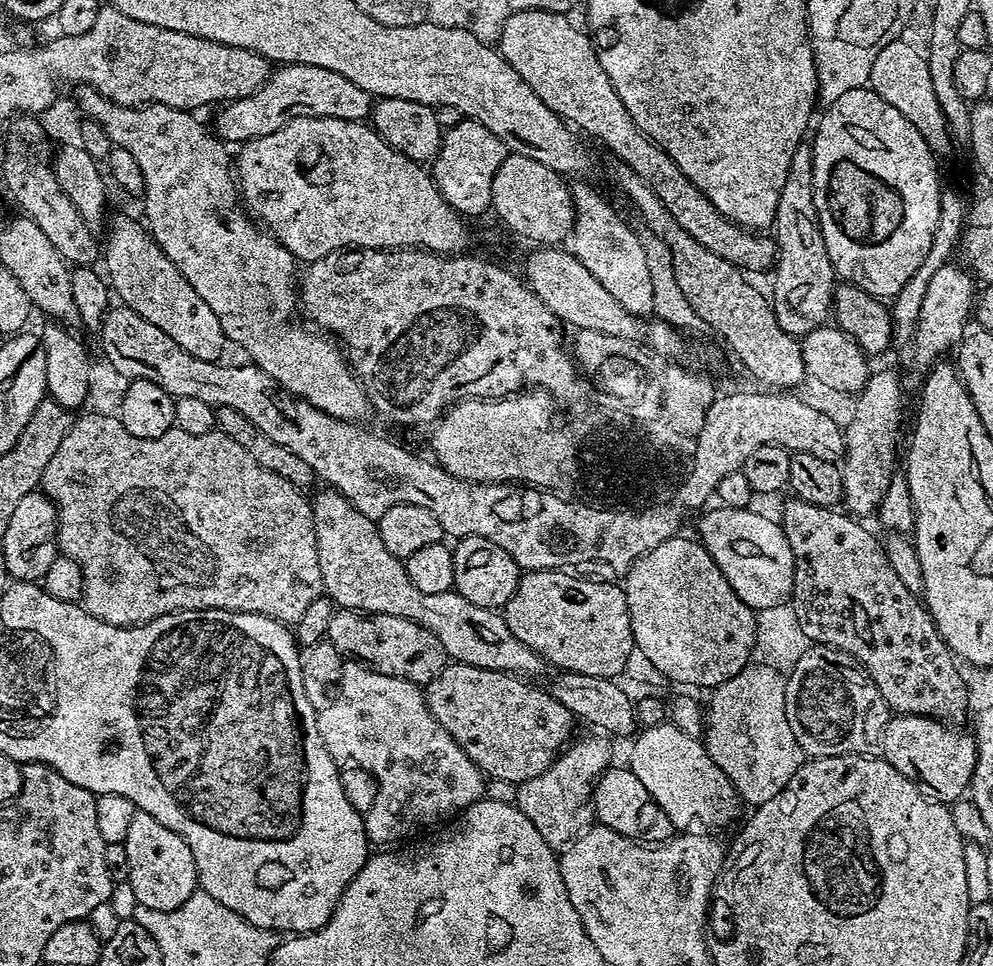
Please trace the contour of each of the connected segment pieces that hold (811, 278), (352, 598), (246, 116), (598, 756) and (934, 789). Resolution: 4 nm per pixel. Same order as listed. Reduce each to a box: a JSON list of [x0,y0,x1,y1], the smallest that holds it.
[[770,145,836,338],[310,487,546,674],[214,64,370,145],[515,735,613,850],[883,715,976,806]]

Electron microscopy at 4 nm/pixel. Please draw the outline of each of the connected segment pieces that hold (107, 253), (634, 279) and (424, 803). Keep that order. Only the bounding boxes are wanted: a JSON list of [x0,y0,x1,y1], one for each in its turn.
[[102,216,226,361],[570,184,654,317],[316,662,485,846]]

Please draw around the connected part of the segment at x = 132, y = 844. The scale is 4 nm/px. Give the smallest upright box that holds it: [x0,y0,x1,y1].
[123,810,197,912]

